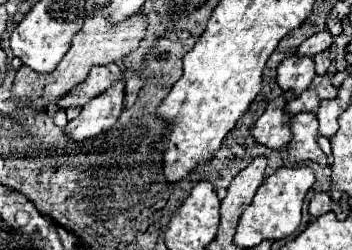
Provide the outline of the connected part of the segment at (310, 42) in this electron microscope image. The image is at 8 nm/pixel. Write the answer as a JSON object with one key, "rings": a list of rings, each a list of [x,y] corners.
{"rings":[[[324,29],[324,31],[314,33],[312,37],[308,37],[308,39],[298,47],[296,55],[308,55],[308,57],[312,57],[312,55],[316,55],[316,53],[326,51],[332,43],[334,43],[334,37],[330,35],[328,29]]]}

